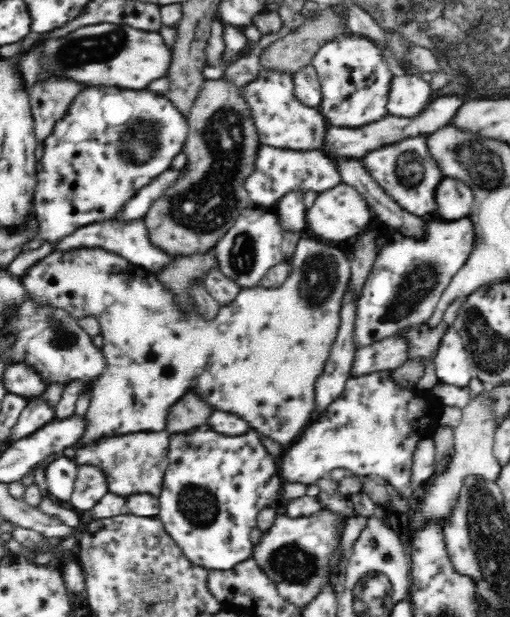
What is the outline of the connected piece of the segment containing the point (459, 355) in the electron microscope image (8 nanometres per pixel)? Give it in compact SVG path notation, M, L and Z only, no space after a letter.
M451 327L442 336L433 362L439 382L469 386L474 377L462 337Z

